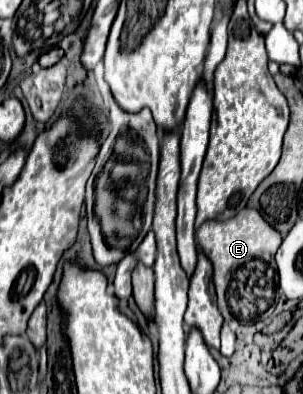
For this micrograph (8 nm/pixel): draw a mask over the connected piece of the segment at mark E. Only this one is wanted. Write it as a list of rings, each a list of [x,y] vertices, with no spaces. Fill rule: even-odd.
[[[242,209],[240,213],[236,213],[236,217],[230,217],[230,219],[226,219],[226,221],[210,219],[210,221],[206,221],[206,223],[202,223],[202,227],[200,227],[198,233],[196,233],[196,239],[198,239],[198,243],[202,245],[206,257],[208,257],[208,259],[212,261],[212,265],[214,265],[214,285],[216,285],[216,293],[218,293],[218,307],[220,307],[220,313],[222,313],[224,321],[226,321],[226,323],[238,323],[238,325],[242,325],[242,321],[248,321],[248,319],[242,319],[242,315],[236,315],[234,307],[230,307],[230,301],[228,301],[228,285],[230,285],[230,283],[266,283],[266,315],[272,315],[270,309],[274,307],[274,299],[276,299],[276,263],[274,263],[274,253],[278,251],[278,247],[280,247],[280,243],[282,243],[282,235],[280,235],[270,223],[266,223],[266,221],[262,219],[262,215],[260,215],[256,209]]]

